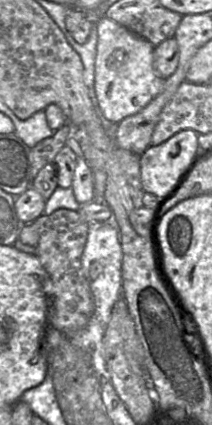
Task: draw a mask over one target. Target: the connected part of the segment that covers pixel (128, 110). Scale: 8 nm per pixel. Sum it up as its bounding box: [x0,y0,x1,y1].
[94,18,164,124]

